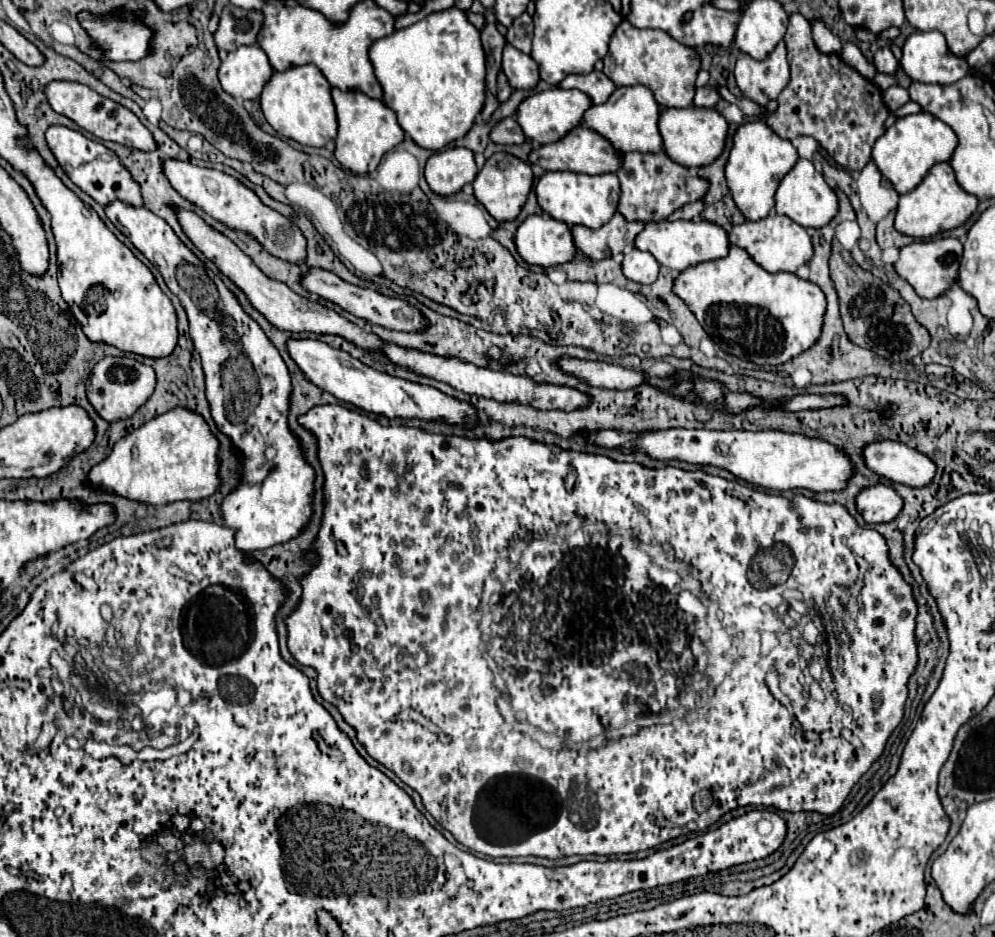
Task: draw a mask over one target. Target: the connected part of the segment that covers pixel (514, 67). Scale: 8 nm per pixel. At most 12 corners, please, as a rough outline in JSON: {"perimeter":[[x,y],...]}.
{"perimeter":[[509,43],[501,69],[513,89],[531,89],[539,81],[533,57]]}

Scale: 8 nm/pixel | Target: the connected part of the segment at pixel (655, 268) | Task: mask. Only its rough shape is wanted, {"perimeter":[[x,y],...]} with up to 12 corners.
{"perimeter":[[631,249],[623,275],[635,283],[653,283],[659,263],[651,253]]}

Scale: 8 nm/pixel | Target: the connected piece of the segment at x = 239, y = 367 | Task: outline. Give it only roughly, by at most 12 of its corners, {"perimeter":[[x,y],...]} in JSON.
{"perimeter":[[145,207],[109,221],[187,311],[211,417],[239,459],[239,551],[299,535],[313,469],[279,351]]}

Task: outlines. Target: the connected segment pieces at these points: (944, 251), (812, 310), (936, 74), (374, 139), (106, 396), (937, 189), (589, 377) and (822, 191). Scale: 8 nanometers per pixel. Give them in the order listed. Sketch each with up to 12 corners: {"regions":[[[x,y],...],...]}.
{"regions":[[[959,239],[915,241],[899,249],[895,271],[919,297],[955,283]],[[729,245],[673,293],[725,351],[779,365],[819,339],[825,295]],[[939,31],[909,35],[899,65],[921,83],[955,83],[969,71]],[[331,87],[335,159],[373,173],[405,139],[395,113]],[[101,359],[87,399],[107,421],[129,419],[155,389],[155,371]],[[949,163],[899,195],[895,229],[927,239],[963,225],[979,199]],[[561,359],[563,371],[593,387],[627,389],[645,381],[621,365]],[[811,161],[779,181],[775,211],[805,229],[827,225],[837,195]]]}

